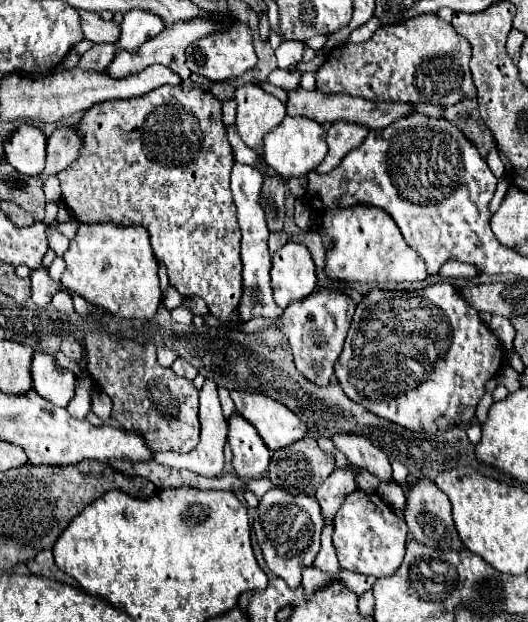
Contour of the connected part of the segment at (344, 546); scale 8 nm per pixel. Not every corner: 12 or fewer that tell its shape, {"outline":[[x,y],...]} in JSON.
{"outline":[[353,491],[335,515],[341,569],[387,577],[407,523],[377,493]]}

